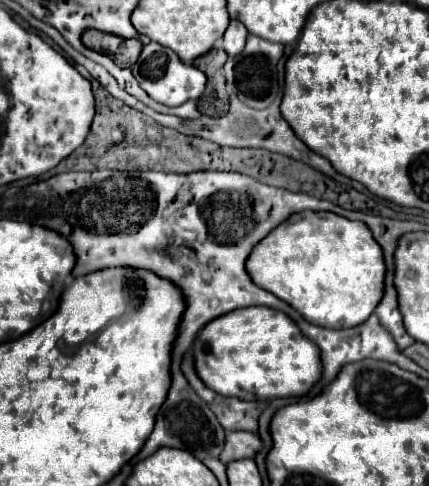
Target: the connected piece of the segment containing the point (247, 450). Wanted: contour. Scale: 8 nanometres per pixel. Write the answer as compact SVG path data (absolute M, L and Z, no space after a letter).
M228 432L226 434L226 448L220 456L224 464L240 458L254 458L262 450L262 440L254 432Z

